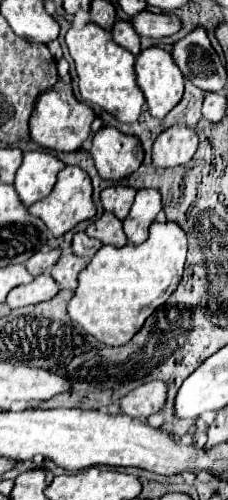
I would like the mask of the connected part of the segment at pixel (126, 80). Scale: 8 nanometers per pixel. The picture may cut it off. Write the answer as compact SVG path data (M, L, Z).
M86 23L82 29L70 29L66 33L66 45L70 57L74 59L78 79L80 79L80 95L86 103L98 105L116 117L122 123L138 121L144 105L144 95L136 85L134 73L134 55L112 41L112 33L94 25Z

